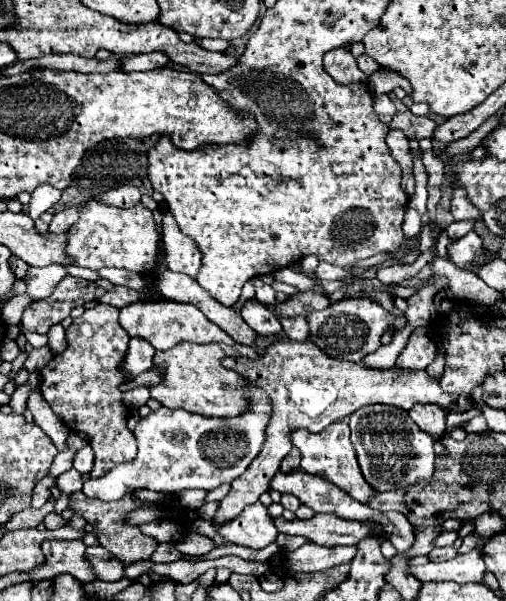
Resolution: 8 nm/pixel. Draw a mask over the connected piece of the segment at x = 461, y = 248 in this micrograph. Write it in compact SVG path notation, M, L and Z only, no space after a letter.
M469 231L467 235L453 239L447 245L447 257L459 269L475 265L479 255L487 255L487 249L483 247L483 239L475 231Z

